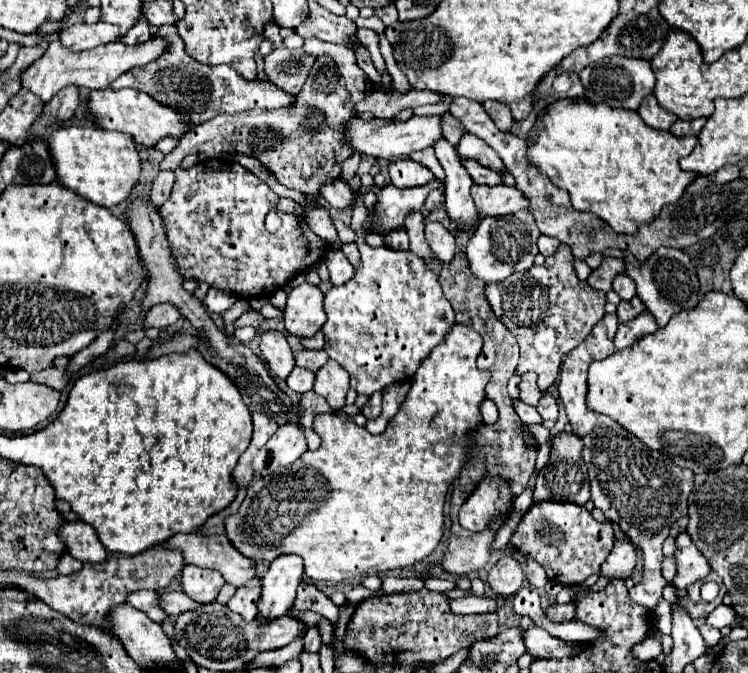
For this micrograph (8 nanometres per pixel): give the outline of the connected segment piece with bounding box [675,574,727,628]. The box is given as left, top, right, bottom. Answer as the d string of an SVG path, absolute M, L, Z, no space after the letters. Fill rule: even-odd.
M709 574L707 578L703 578L703 580L691 584L691 586L687 588L687 596L679 596L679 600L675 602L677 608L683 608L683 610L693 618L693 624L695 624L697 628L705 624L705 618L709 616L709 612L715 610L715 608L721 604L721 600L723 600L723 596L725 596L725 592L727 592L727 590L723 590L723 584L719 584L719 586L721 586L719 596L717 596L713 602L703 602L703 600L699 598L699 588L701 588L701 584L707 582L707 580L719 582L717 574Z

